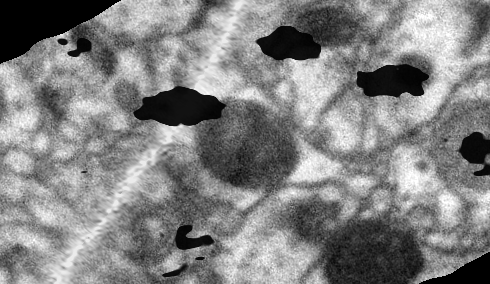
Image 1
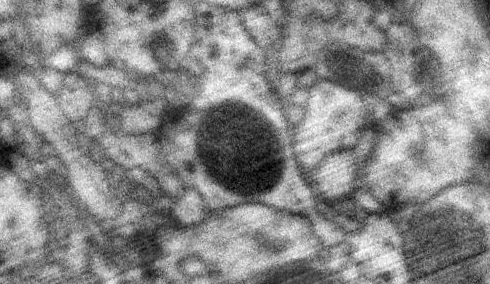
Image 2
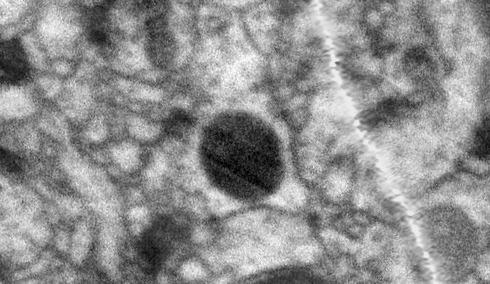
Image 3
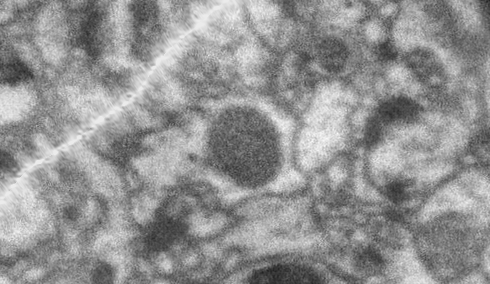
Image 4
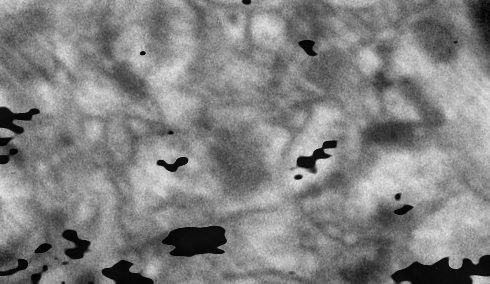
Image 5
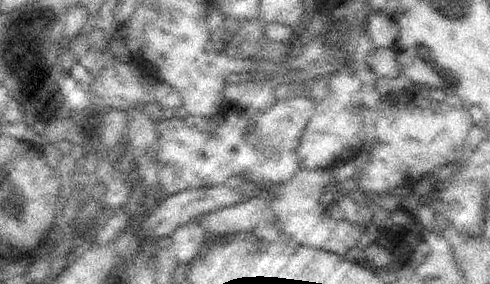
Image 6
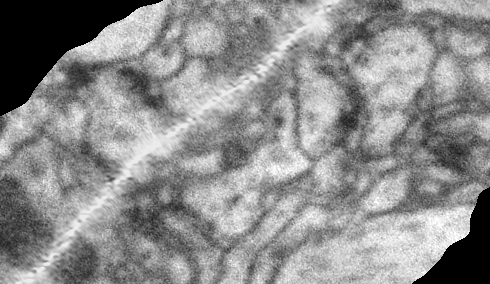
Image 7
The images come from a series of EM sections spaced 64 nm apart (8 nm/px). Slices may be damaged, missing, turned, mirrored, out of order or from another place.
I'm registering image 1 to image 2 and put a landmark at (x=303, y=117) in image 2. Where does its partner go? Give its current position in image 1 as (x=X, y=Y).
(x=290, y=89)

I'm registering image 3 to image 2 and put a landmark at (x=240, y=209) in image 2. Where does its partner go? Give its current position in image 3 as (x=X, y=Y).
(x=243, y=215)

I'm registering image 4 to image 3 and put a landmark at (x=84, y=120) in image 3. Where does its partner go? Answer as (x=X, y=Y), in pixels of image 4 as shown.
(x=76, y=121)

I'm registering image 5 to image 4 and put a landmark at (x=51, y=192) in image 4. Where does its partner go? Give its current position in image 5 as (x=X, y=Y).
(x=43, y=196)

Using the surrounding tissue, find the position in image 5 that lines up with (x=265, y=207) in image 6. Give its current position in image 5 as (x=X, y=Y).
(x=235, y=229)

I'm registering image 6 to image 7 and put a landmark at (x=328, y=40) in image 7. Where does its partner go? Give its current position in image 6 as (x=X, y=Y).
(x=375, y=77)

